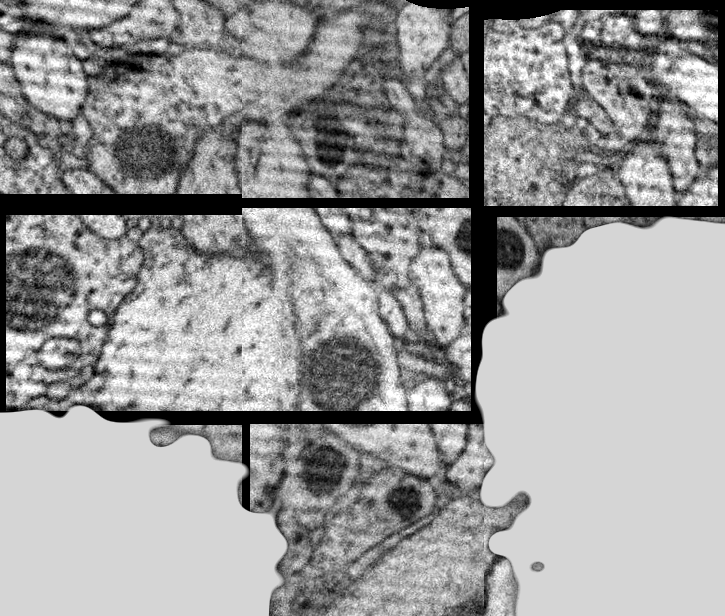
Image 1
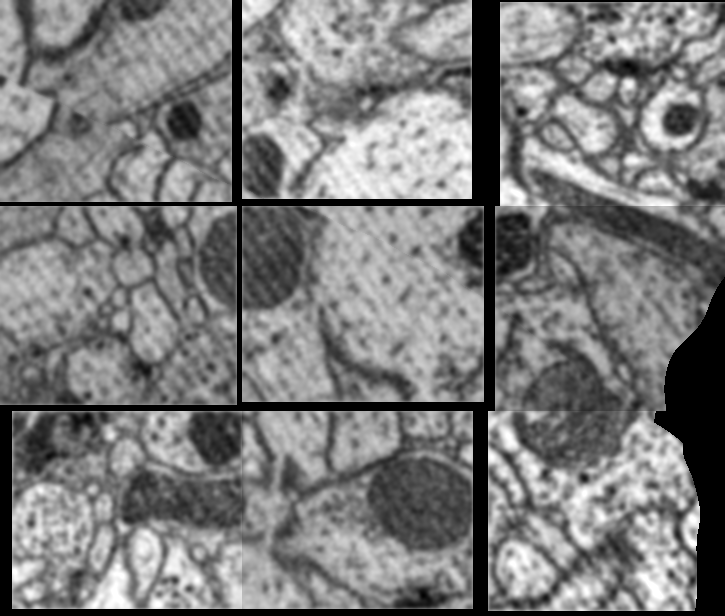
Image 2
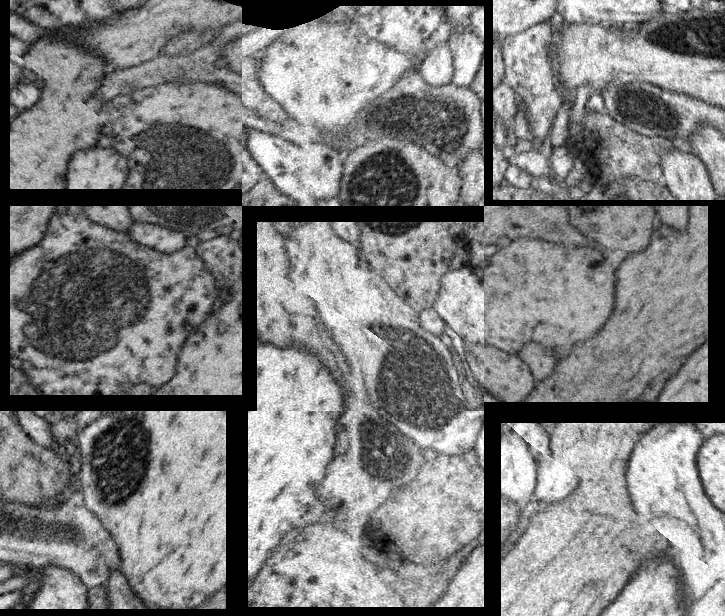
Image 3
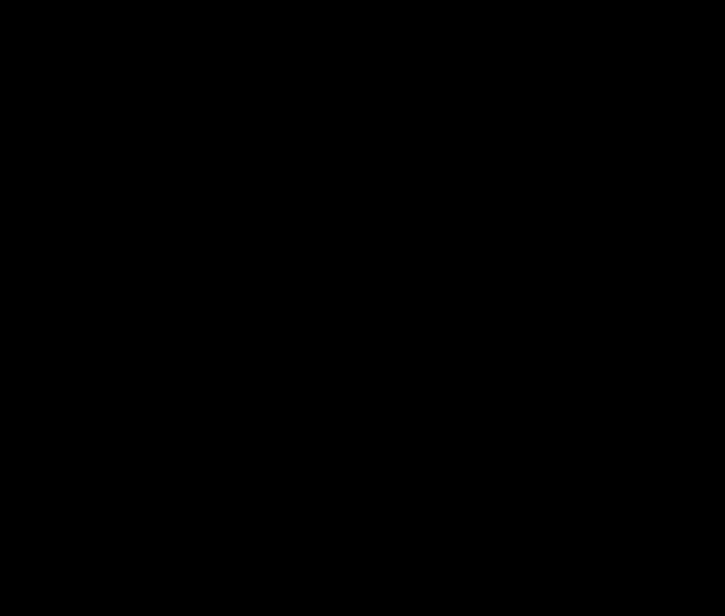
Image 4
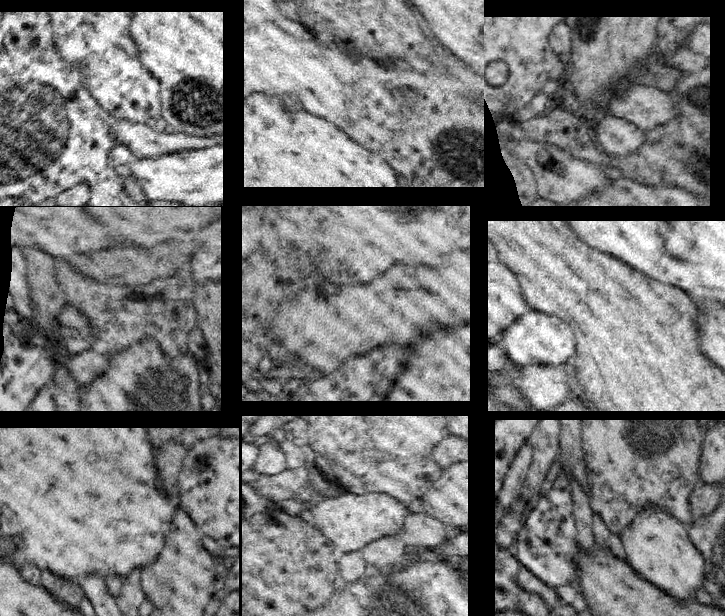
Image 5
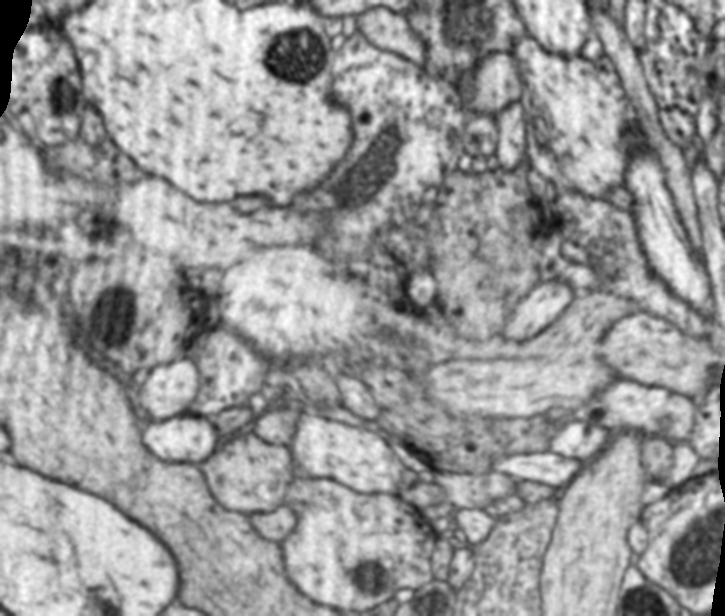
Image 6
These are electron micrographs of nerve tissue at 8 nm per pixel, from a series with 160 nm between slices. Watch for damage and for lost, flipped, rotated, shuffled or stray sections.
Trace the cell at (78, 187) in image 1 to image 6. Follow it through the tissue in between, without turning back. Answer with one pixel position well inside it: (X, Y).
(511, 151)

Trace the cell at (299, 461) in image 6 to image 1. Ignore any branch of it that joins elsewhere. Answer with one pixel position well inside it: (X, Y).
(444, 294)

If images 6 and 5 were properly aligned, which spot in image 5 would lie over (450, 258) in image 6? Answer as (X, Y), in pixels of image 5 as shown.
(297, 320)

